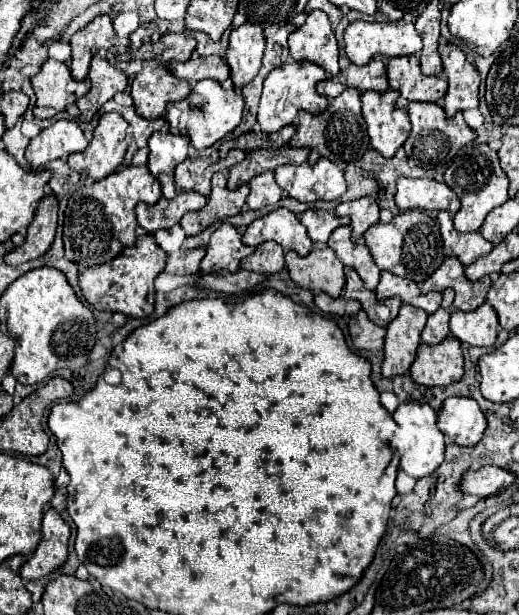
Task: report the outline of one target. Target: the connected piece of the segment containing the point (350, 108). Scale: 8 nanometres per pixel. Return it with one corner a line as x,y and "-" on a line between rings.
350,88
344,90
340,96
336,96
328,110
324,110
322,114
308,114
308,112
300,112
298,114
298,128
296,128
296,136
294,140
290,140
290,146
306,146
306,148
314,148
318,150
318,154
322,158
328,158
330,162
342,166
342,164
350,164
350,162
358,162
358,158
362,158
362,154
370,148
370,140
368,140
368,132
366,132
366,122
362,118
362,106
360,106
360,92

